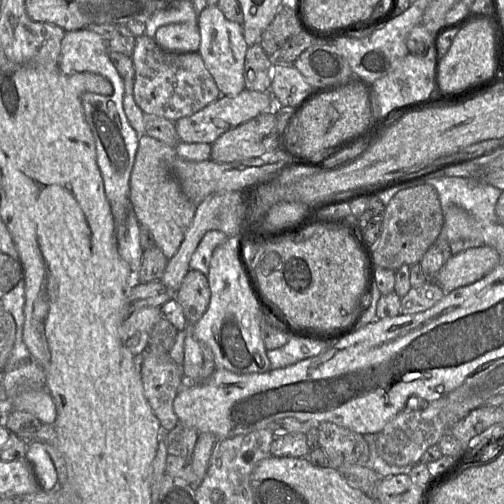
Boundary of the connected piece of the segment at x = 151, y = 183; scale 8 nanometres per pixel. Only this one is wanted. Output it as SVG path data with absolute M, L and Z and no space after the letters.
M147 134L140 135L129 185L132 211L139 223L150 231L155 245L167 259L178 251L192 224L196 205L185 196L170 172L169 166L175 156L174 148Z

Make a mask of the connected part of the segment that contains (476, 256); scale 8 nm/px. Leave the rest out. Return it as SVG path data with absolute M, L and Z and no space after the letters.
M488 245L471 247L451 256L439 270L436 280L430 282L436 282L449 293L480 280L500 262L500 254L495 248Z

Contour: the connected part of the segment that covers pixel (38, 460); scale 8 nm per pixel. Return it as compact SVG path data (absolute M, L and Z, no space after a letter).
M39 441L28 443L25 460L31 464L41 488L45 490L57 488L59 482L56 468L42 443Z

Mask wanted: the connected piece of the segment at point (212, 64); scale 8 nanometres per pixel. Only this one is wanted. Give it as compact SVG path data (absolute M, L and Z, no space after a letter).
M209 4L198 15L197 26L200 33L198 53L213 76L221 95L236 96L241 93L245 89L245 56L250 46L242 25L227 19L216 4Z

